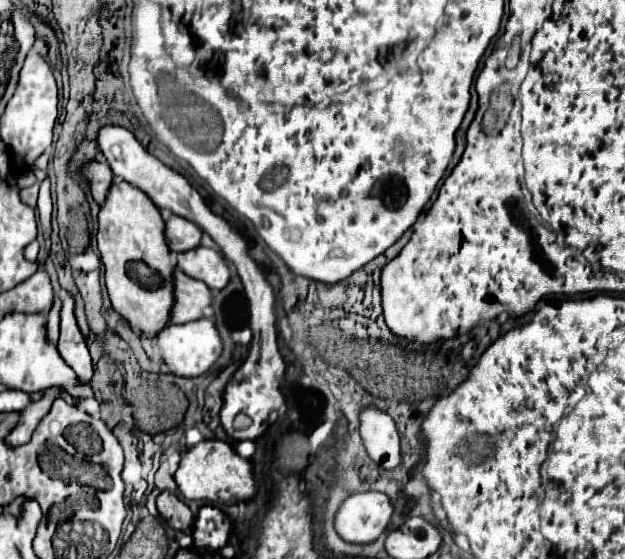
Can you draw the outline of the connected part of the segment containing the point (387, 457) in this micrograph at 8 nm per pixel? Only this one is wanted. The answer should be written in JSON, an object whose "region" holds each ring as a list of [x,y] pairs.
{"region":[[[375,404],[365,406],[359,412],[359,434],[369,458],[383,470],[391,470],[401,464],[399,434],[393,418],[387,412]]]}

